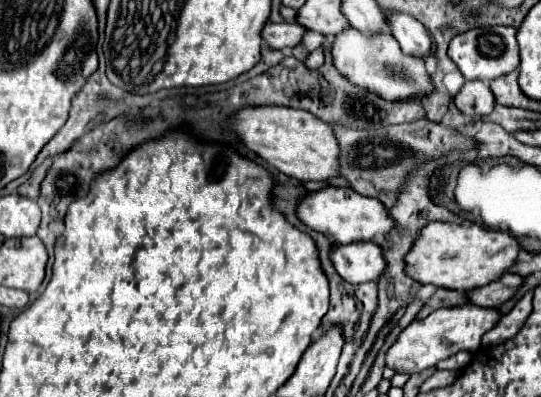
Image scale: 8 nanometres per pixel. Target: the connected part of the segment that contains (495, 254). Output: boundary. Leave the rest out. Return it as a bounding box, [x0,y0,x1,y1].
[406,222,520,292]

